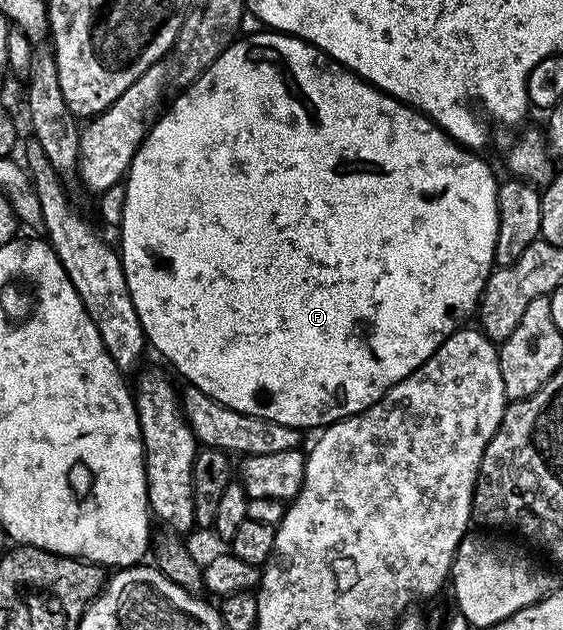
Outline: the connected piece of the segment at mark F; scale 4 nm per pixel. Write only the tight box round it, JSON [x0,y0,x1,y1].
[120,32,499,431]

